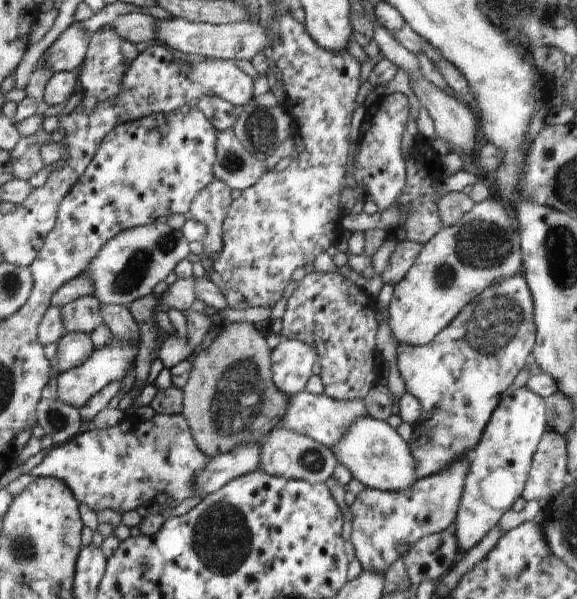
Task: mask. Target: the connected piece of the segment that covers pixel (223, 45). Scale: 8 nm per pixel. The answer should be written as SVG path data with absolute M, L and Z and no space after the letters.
M179 18L156 19L156 42L204 59L252 60L262 48L272 48L270 34L260 24L248 20L228 24L193 23Z

